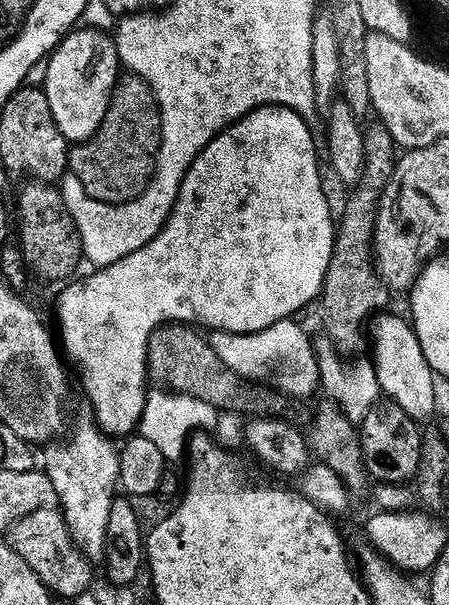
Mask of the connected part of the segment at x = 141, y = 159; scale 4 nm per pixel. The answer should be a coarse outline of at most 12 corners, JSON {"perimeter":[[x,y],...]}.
{"perimeter":[[120,75],[70,175],[128,204],[155,177],[163,123],[153,90]]}

